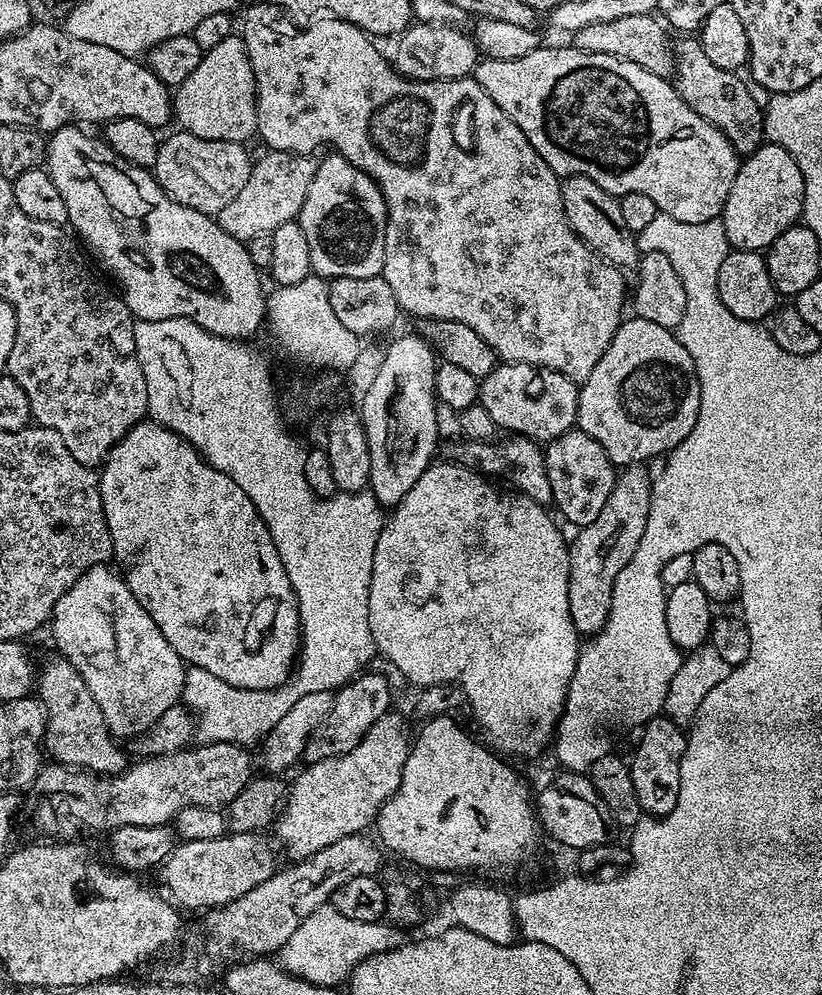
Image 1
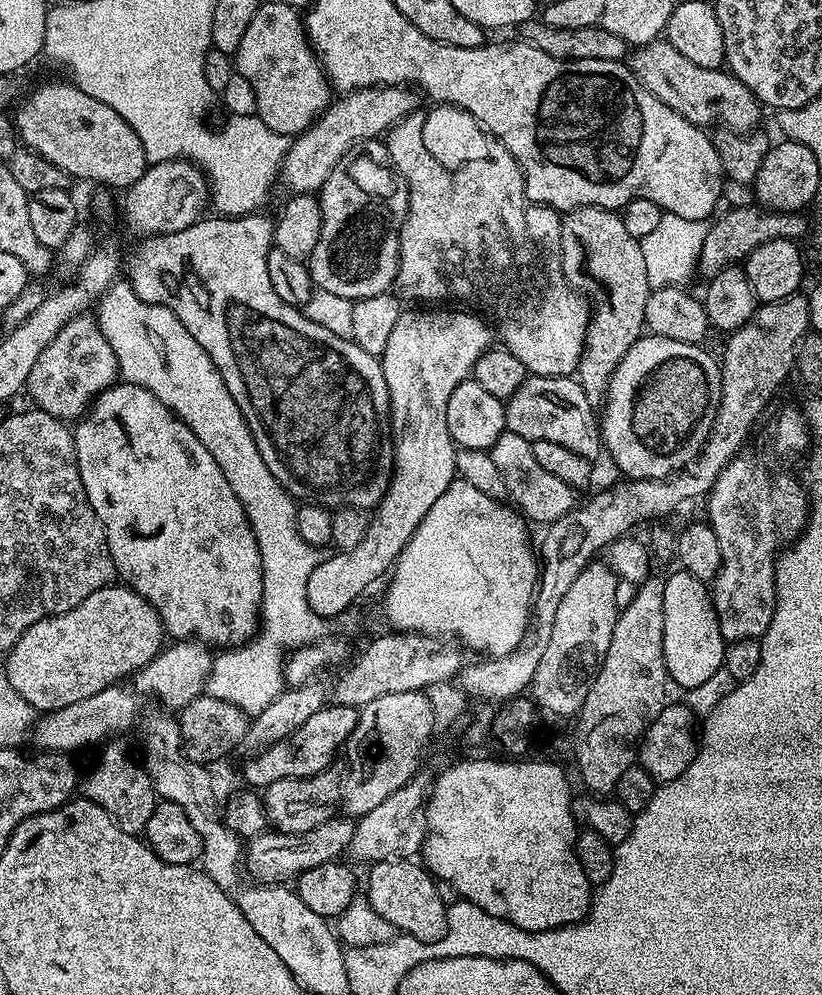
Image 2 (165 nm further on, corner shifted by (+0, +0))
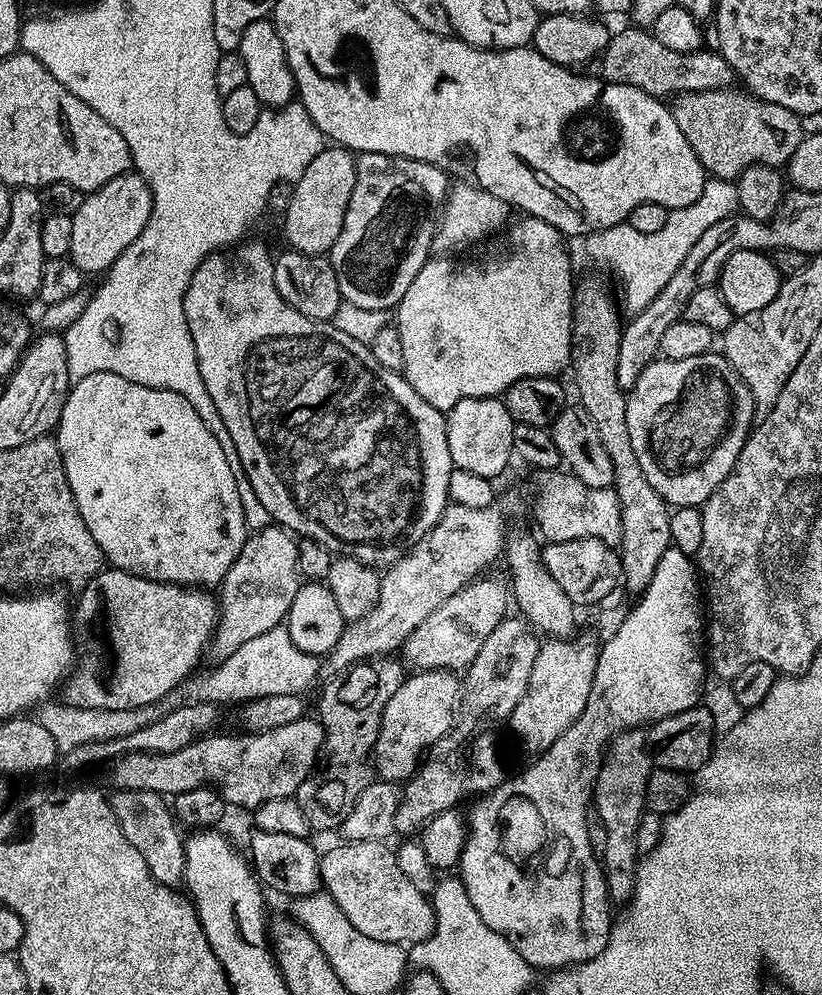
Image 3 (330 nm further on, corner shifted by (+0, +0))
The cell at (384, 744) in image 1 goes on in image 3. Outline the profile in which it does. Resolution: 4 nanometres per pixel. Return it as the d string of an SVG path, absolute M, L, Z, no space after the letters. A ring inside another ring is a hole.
M430 670L409 675L386 702L382 726L374 749L374 768L379 779L404 782L420 767L422 757L438 738L445 736L458 719L462 684L452 670Z

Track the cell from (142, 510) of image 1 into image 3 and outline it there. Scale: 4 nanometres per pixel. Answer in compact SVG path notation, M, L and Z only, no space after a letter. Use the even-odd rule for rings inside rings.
M95 372L86 378L75 381L68 389L68 397L62 406L60 422L54 429L54 439L62 454L62 466L66 470L66 482L70 482L70 490L74 494L74 502L78 502L78 514L82 514L82 522L86 522L86 530L90 530L94 542L102 550L105 561L113 568L121 568L130 574L138 574L142 578L157 580L163 584L182 584L185 586L219 585L224 575L234 566L234 558L242 550L245 540L250 535L248 524L242 514L242 498L238 498L238 486L234 470L230 470L230 462L226 462L226 454L222 454L222 446L218 446L218 438L198 418L198 410L182 398L182 394L174 394L170 390L158 390L150 386L138 386L138 382L130 382L118 374Z

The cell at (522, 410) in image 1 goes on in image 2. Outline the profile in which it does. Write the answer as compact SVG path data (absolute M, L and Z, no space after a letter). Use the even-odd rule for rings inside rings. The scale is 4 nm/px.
M572 376L527 377L506 401L504 422L507 431L522 438L558 442L558 446L566 446L566 450L574 450L574 454L582 454L582 458L590 461L595 461L602 452L597 409L586 398L580 381Z

